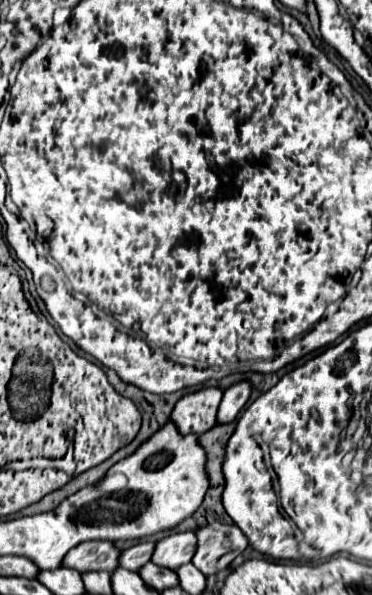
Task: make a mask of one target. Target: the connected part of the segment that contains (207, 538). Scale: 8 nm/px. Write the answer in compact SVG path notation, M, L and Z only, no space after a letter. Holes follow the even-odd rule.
M214 522L200 528L196 536L198 550L192 562L206 576L216 574L220 568L226 568L232 562L232 558L242 554L248 546L246 536L234 524ZM224 558L228 558L228 562Z

